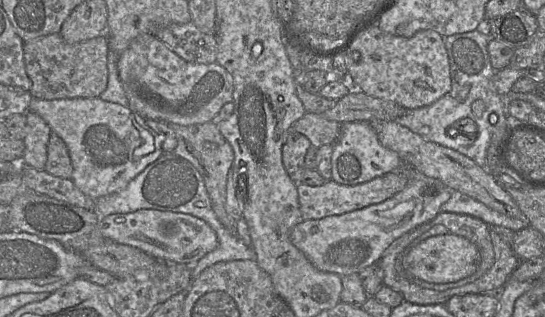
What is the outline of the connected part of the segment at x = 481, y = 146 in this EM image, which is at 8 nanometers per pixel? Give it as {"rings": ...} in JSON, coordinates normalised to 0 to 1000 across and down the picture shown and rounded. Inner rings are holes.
{"rings":[[[886,69],[868,98],[811,117],[824,183],[828,243],[826,290],[787,334],[747,347],[741,363],[727,372],[725,385],[747,401],[780,442],[837,473],[872,508],[881,527],[894,533],[894,473],[901,448],[919,445],[927,410],[939,375],[938,366],[934,369],[932,312],[928,312],[928,303],[917,300],[906,287],[903,246],[908,233],[908,221],[901,205],[895,167],[895,132],[899,117],[888,104]],[[875,312],[884,312],[890,322],[890,347],[883,366],[872,363],[866,350],[866,328]],[[853,372],[866,379],[875,394],[875,407],[870,416],[859,413],[859,391],[844,391],[844,382]]]}

